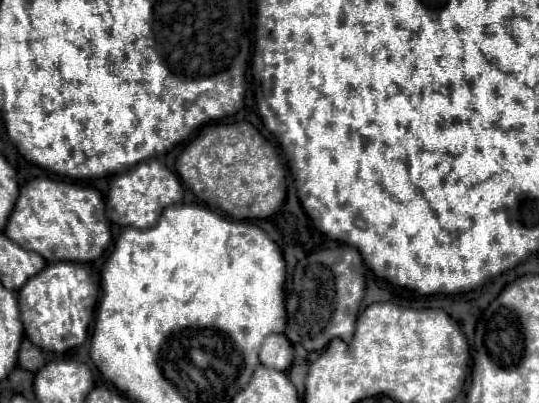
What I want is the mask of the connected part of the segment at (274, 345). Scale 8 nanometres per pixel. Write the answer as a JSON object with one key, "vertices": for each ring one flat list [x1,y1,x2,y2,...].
{"vertices":[[269,334,259,350,259,360,263,366,275,370,287,370,293,360,293,346,285,334]]}

